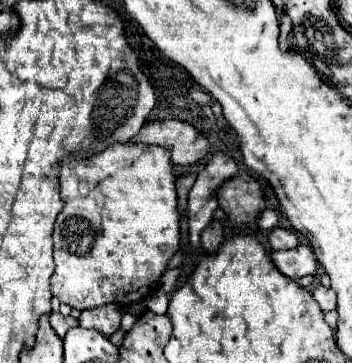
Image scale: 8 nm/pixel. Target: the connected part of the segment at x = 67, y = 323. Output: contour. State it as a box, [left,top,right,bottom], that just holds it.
[51,313,79,337]

